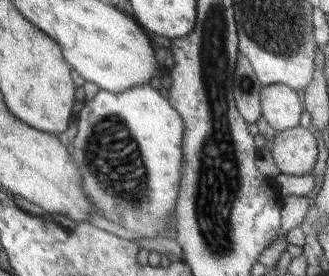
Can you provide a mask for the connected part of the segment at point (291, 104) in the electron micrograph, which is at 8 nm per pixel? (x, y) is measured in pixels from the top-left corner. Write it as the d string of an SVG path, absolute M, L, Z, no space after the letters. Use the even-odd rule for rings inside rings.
M272 84L261 89L261 112L276 133L300 126L302 96L286 84Z

